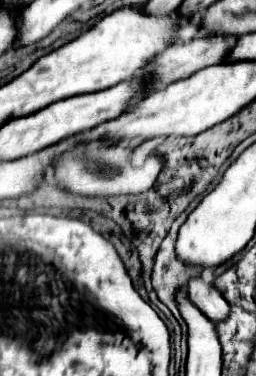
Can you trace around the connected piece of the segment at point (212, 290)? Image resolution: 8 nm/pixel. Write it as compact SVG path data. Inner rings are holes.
M192 279L186 291L194 307L198 307L214 325L218 325L220 321L224 321L224 317L228 317L230 305L224 301L224 297L214 285L204 283L200 279Z

